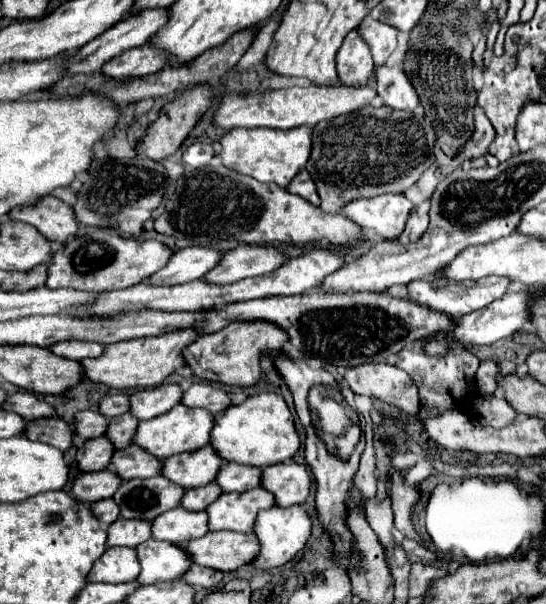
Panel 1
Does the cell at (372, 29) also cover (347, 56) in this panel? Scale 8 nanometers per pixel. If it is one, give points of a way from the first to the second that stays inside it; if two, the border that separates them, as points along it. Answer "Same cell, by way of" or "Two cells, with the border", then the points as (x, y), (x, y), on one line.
Two cells, with the border (357, 29), (358, 33), (361, 35), (361, 38), (363, 38), (363, 40), (367, 43), (367, 46), (369, 46), (373, 62), (376, 65)

